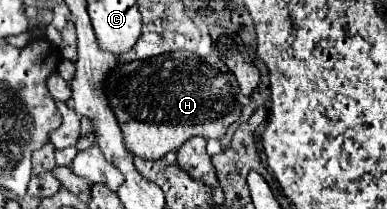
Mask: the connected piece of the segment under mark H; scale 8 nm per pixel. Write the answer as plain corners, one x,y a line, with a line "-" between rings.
186,50
154,56
148,60
134,60
126,64
118,64
108,72
108,78
104,82
104,92
108,98
108,104
112,112
116,114
116,120
120,124
126,150
134,156
158,160
166,152
172,152
180,148
186,140
192,136
202,138
222,138
226,128
240,118
242,106
238,102
238,82
234,74
224,66
224,62
216,56
196,56

